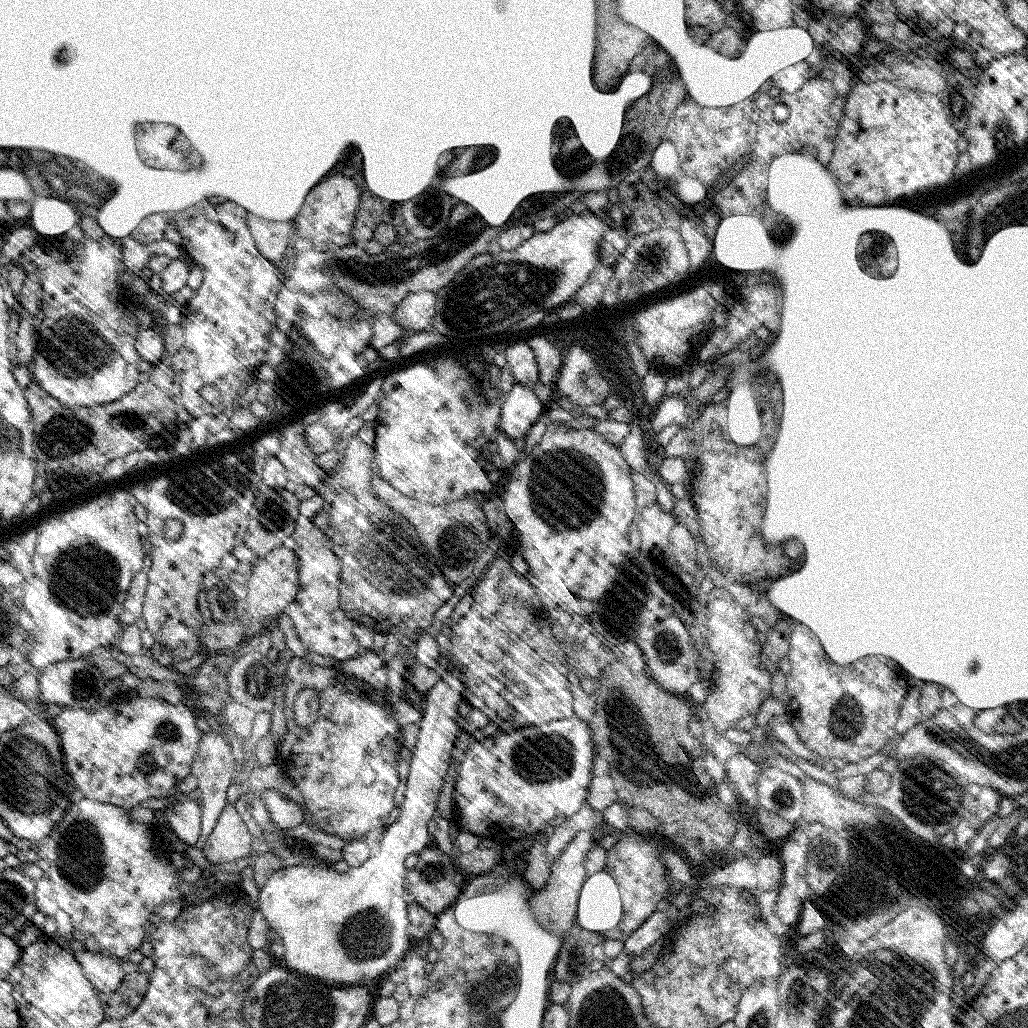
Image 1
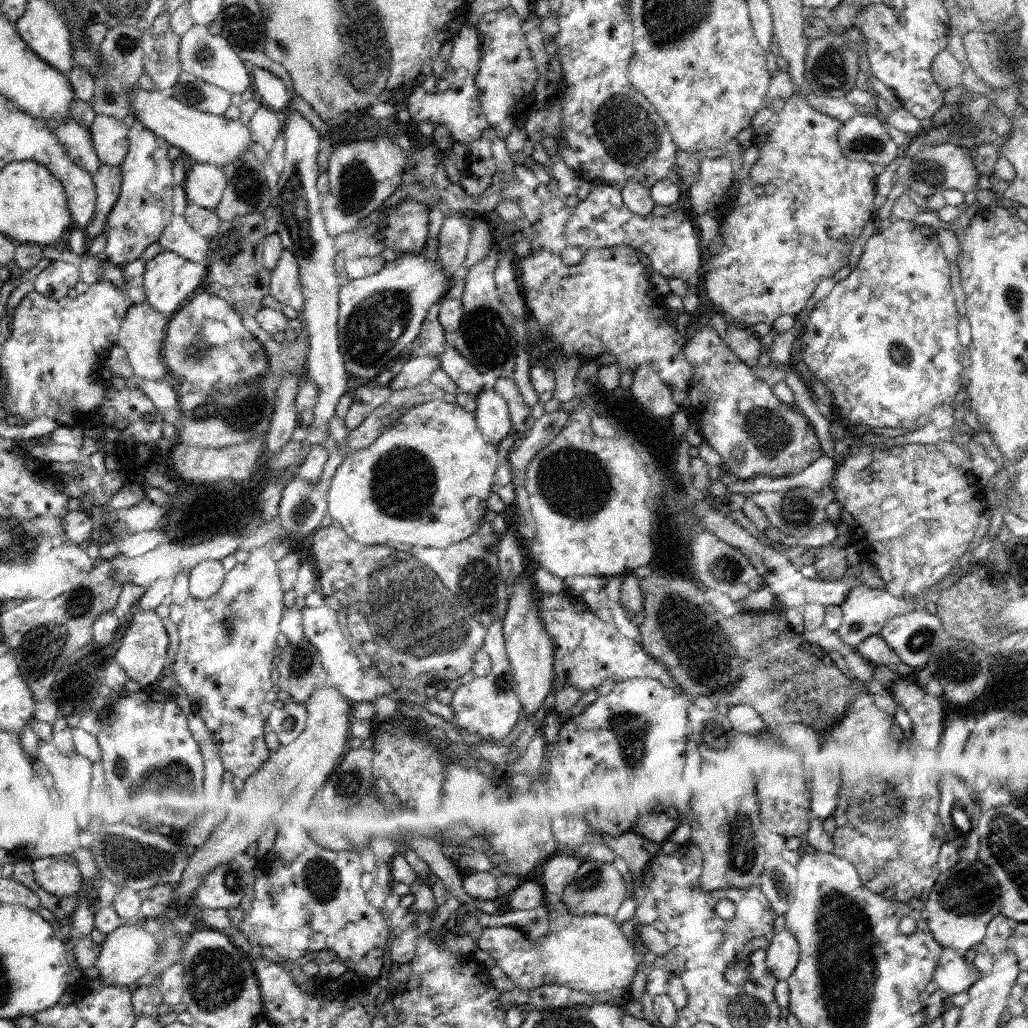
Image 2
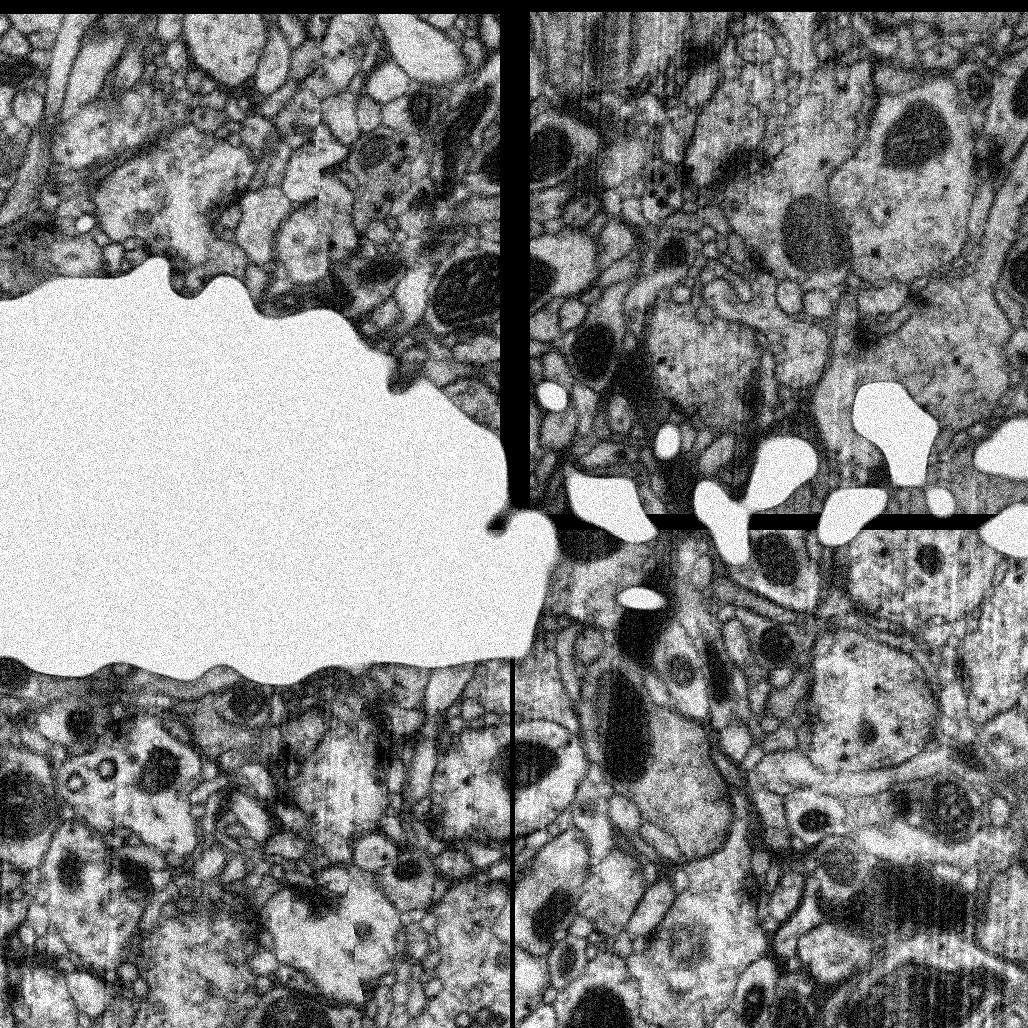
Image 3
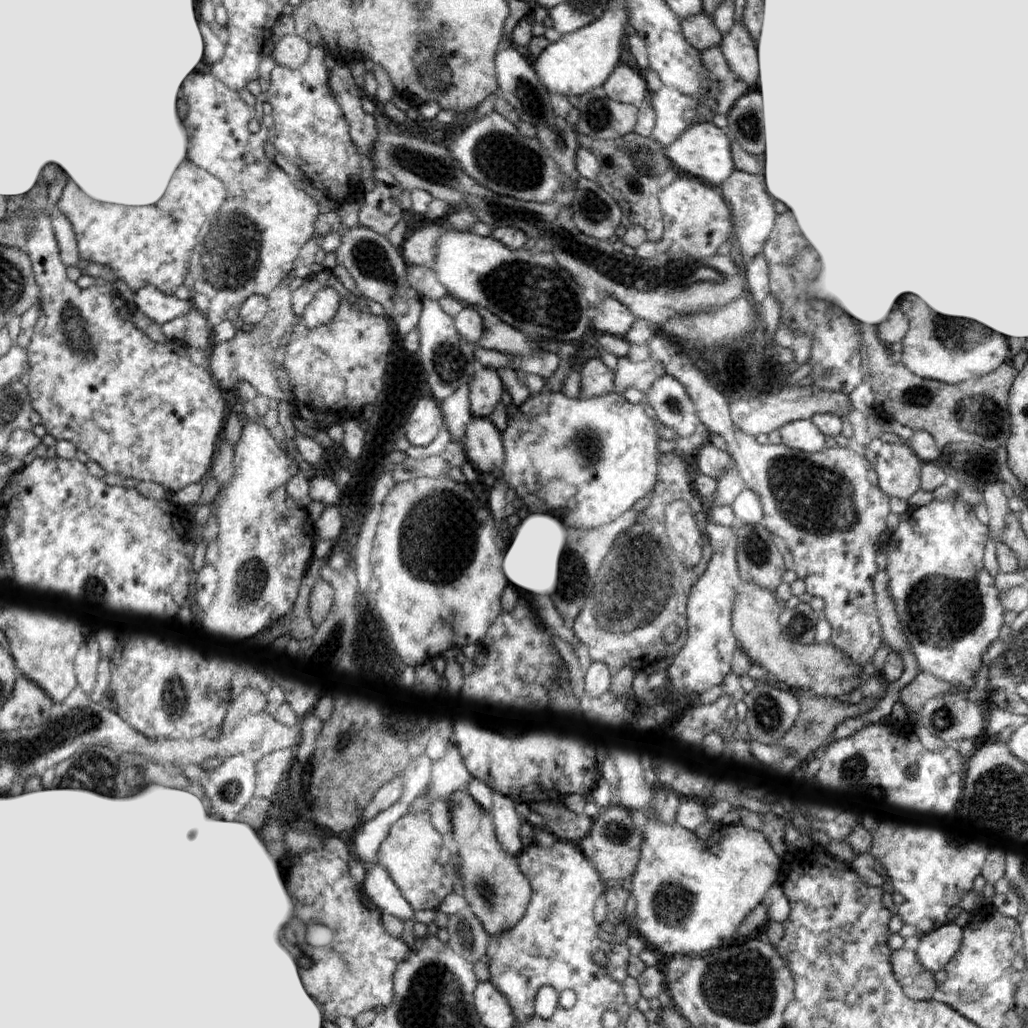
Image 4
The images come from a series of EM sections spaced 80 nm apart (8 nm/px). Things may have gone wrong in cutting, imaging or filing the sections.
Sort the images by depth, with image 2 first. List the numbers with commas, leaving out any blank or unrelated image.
2, 3, 4, 1

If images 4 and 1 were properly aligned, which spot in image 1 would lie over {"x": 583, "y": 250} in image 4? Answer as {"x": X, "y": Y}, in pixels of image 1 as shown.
{"x": 438, "y": 249}

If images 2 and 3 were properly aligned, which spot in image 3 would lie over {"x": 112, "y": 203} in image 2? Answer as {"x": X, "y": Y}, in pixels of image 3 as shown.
{"x": 298, "y": 79}

